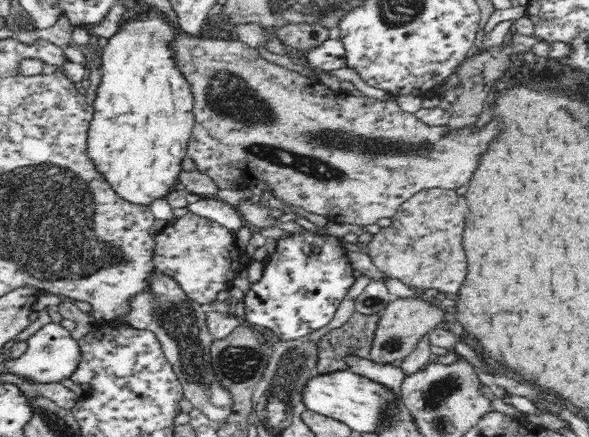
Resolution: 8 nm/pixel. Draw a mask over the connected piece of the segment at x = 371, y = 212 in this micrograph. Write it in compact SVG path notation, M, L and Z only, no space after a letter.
M183 34L173 43L175 50L175 58L184 74L187 82L191 85L193 92L194 104L193 115L195 118L193 129L187 142L186 155L194 165L196 171L209 176L218 189L230 188L244 190L250 186L258 186L260 182L266 185L268 190L289 206L302 208L306 212L312 214L321 214L328 220L335 220L342 224L356 224L356 226L368 226L375 223L378 218L390 218L399 209L400 204L408 200L413 194L419 193L420 190L441 188L441 189L457 189L460 186L469 184L472 174L478 170L480 158L488 152L490 140L494 142L500 136L500 126L502 120L500 116L492 118L490 122L486 122L484 126L476 127L476 125L463 126L462 128L452 129L448 125L444 126L428 126L420 122L412 113L404 112L396 105L394 101L376 100L376 98L367 98L366 96L354 98L349 94L329 90L319 82L314 82L308 77L280 64L268 62L260 56L257 50L253 50L246 46L244 42L233 40L218 41L213 39L190 39Z

